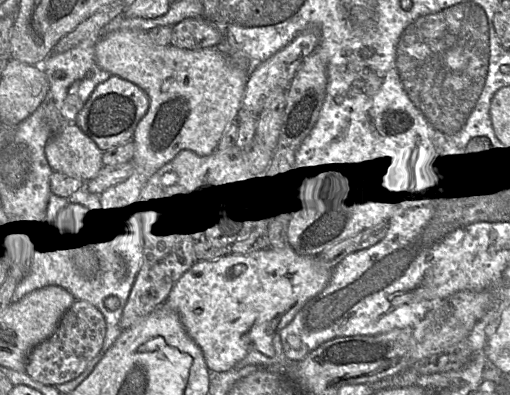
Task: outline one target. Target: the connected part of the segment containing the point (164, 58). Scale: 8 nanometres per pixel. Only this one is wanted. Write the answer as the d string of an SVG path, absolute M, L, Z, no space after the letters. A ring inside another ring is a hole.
M118 30L104 36L96 46L96 60L98 65L102 69L109 72L111 75L121 77L137 85L138 87L143 89L149 97L149 108L144 117L137 124L134 131L133 139L131 141L135 147L134 155L131 159L131 163L133 165L133 173L125 181L112 185L100 193L103 206L109 215L111 215L115 219L129 220L138 215L139 198L147 180L163 165L171 161L180 151L190 150L199 156L207 156L214 153L224 131L228 128L228 126L235 122L238 113L242 107L242 99L244 96L247 80L249 78L249 72L242 66L235 64L232 57L228 56L217 47L185 49L178 48L172 45L158 45L151 39L148 31L145 30Z

